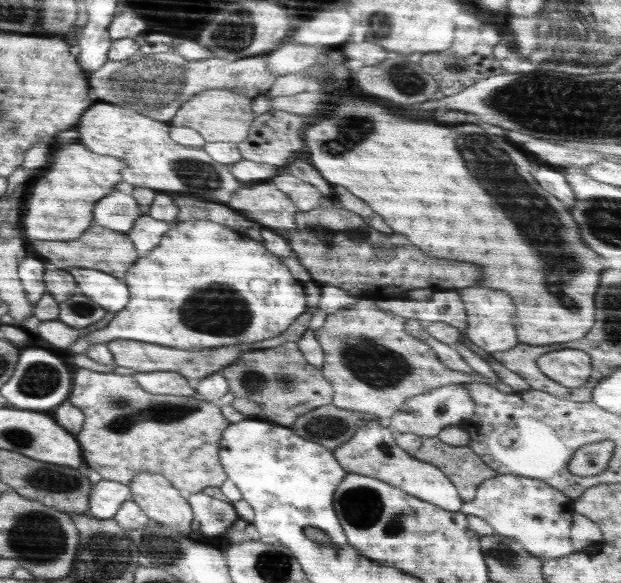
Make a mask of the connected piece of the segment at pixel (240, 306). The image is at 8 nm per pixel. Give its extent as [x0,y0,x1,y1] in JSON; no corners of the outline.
[68,221,306,354]

